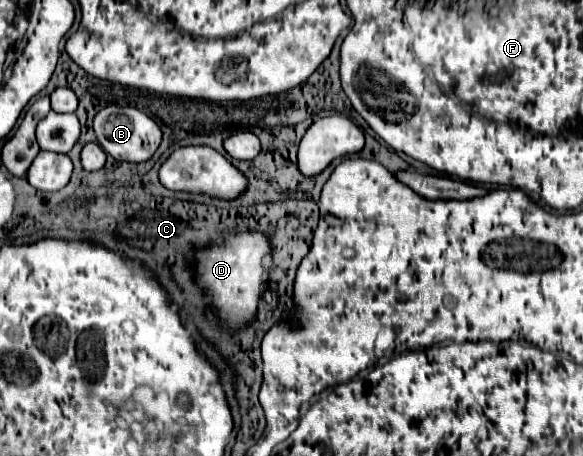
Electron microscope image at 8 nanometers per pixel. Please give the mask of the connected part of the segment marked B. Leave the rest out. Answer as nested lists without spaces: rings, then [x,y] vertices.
[[[107,106],[97,112],[93,128],[101,148],[107,150],[115,160],[123,160],[123,162],[147,162],[157,152],[163,138],[159,124],[137,108]]]

